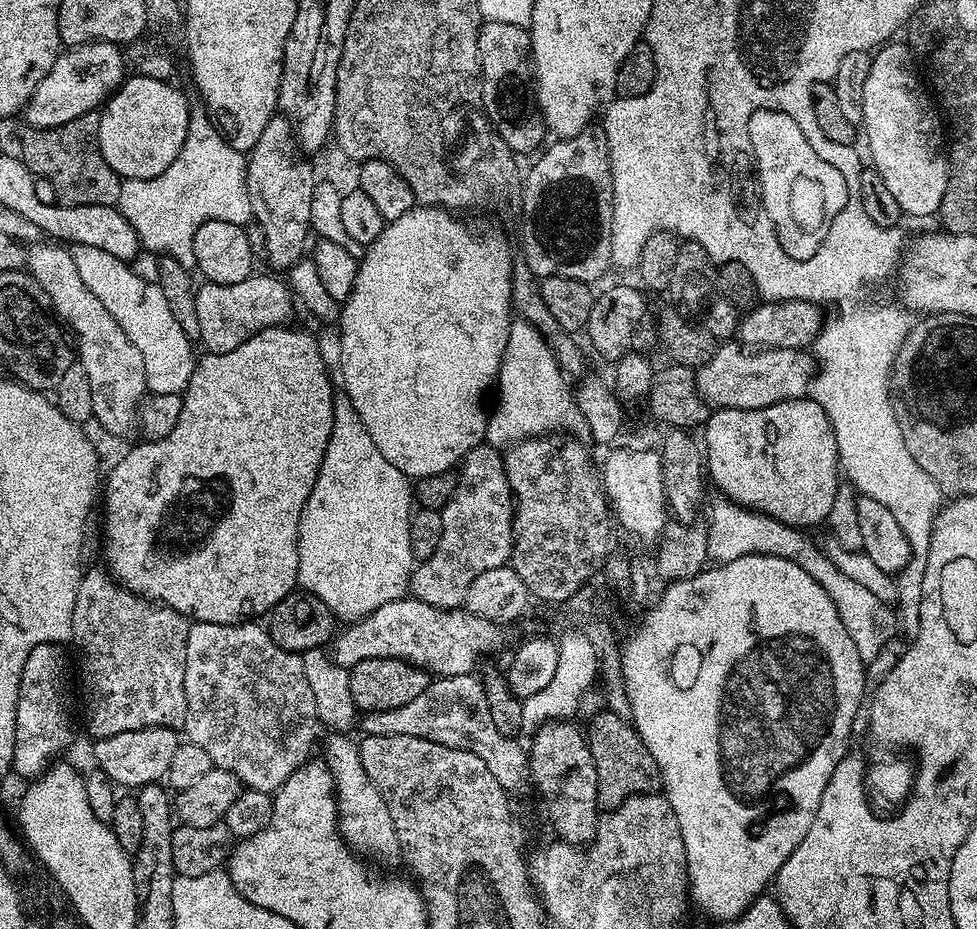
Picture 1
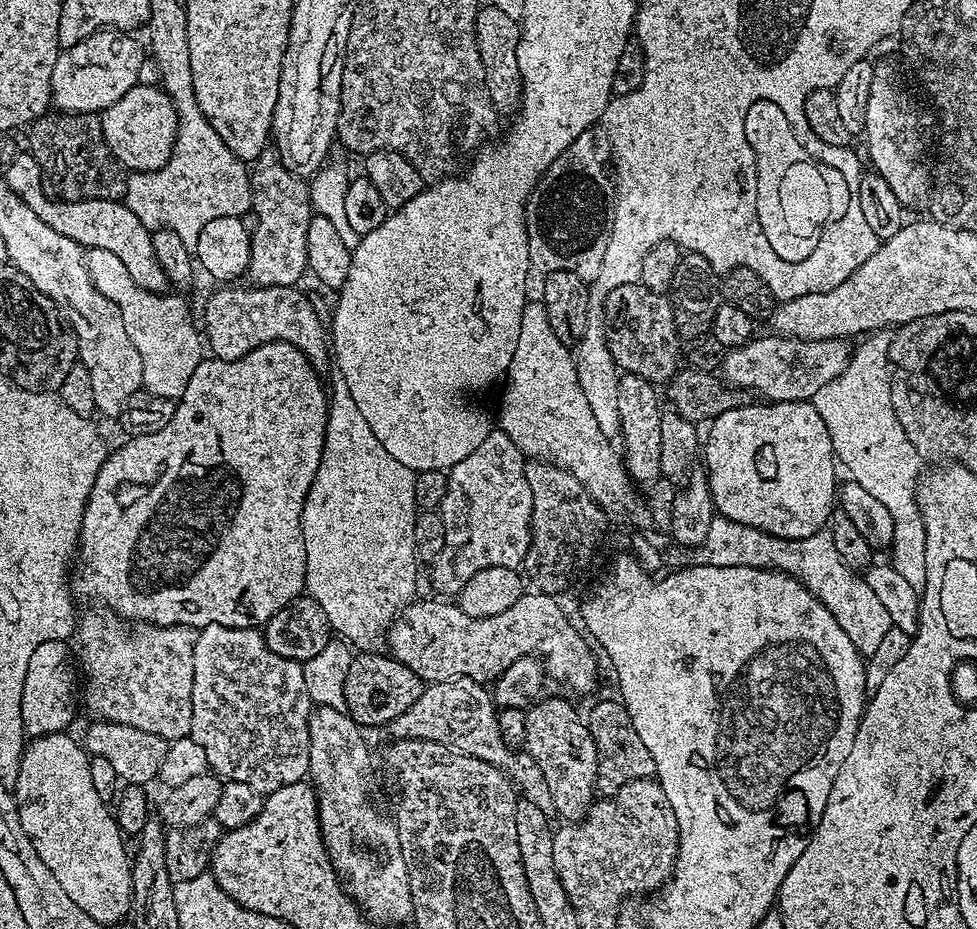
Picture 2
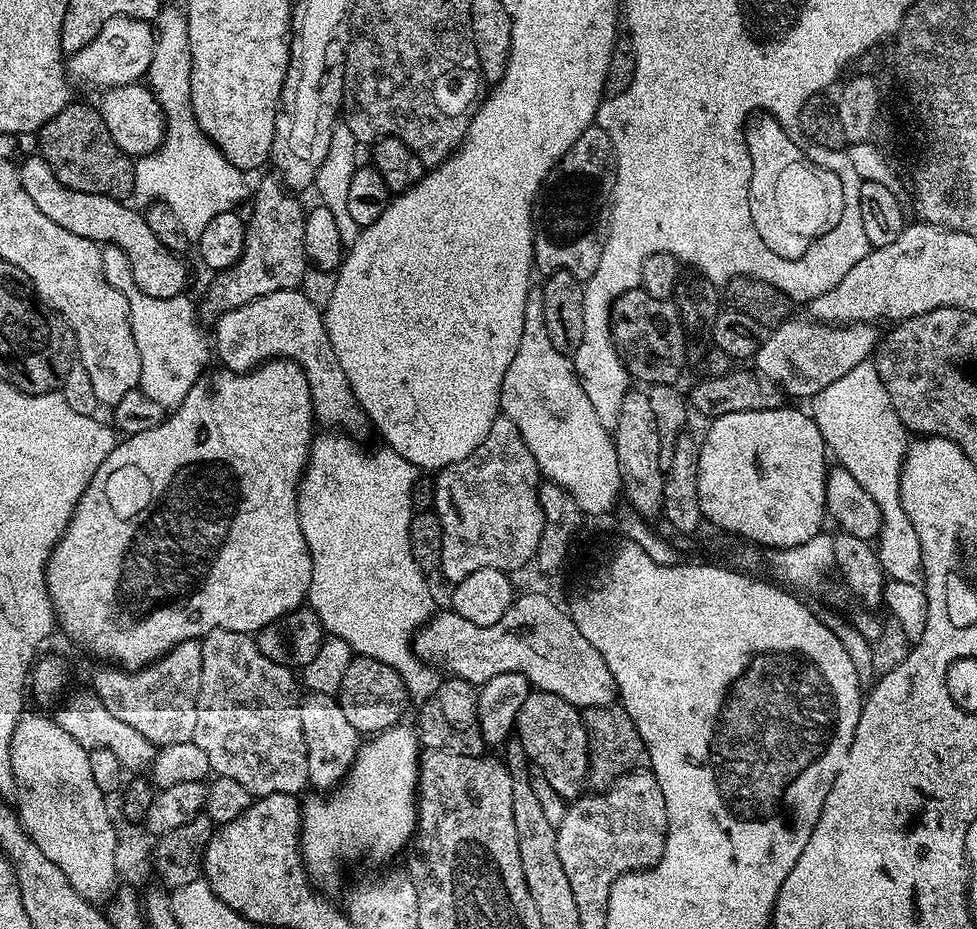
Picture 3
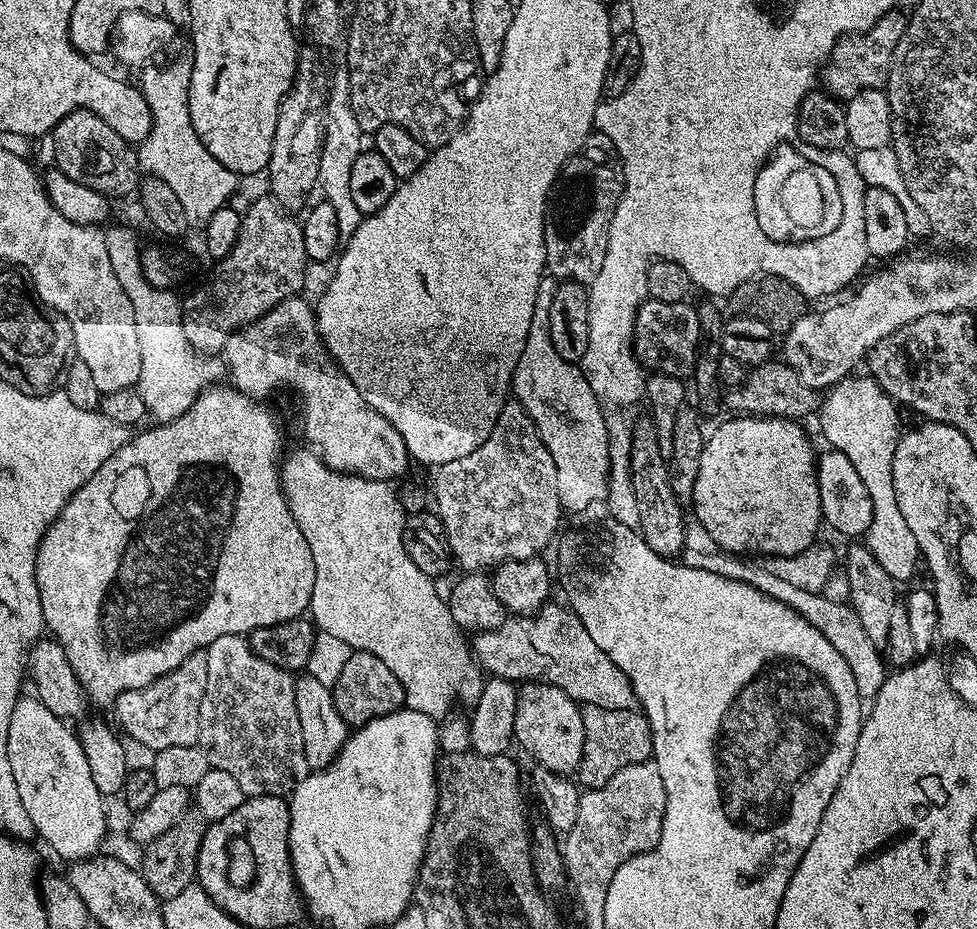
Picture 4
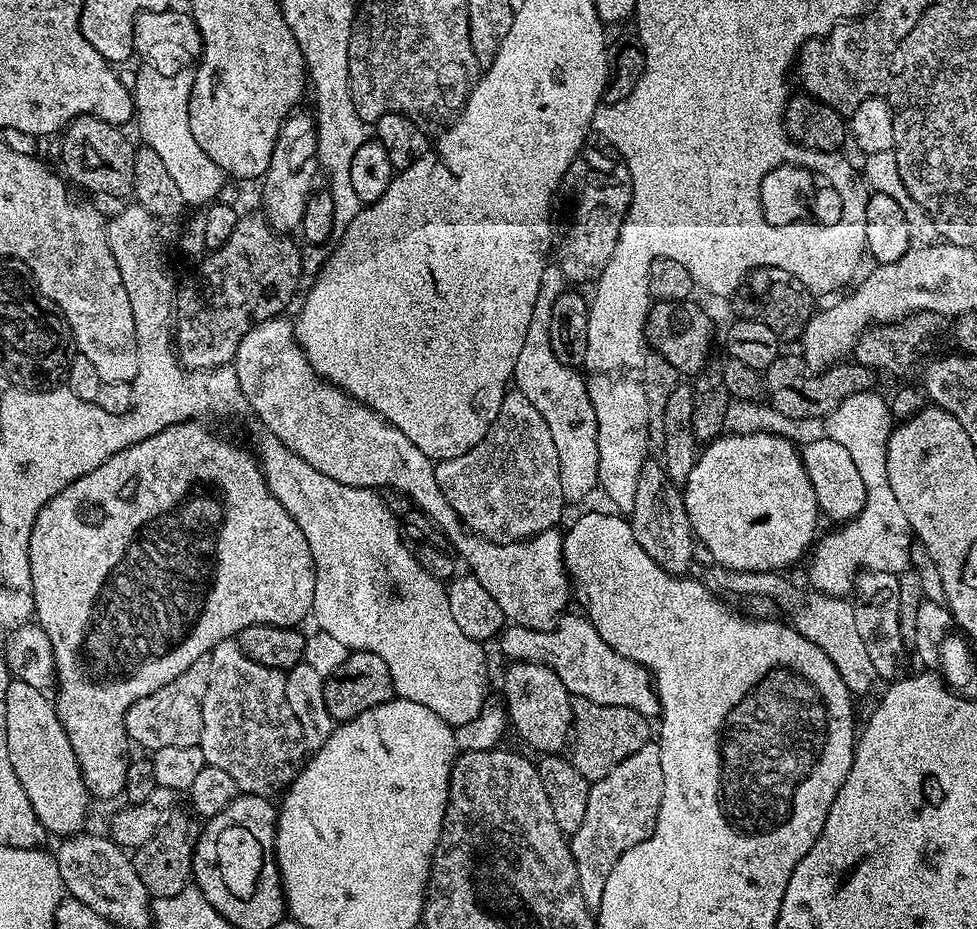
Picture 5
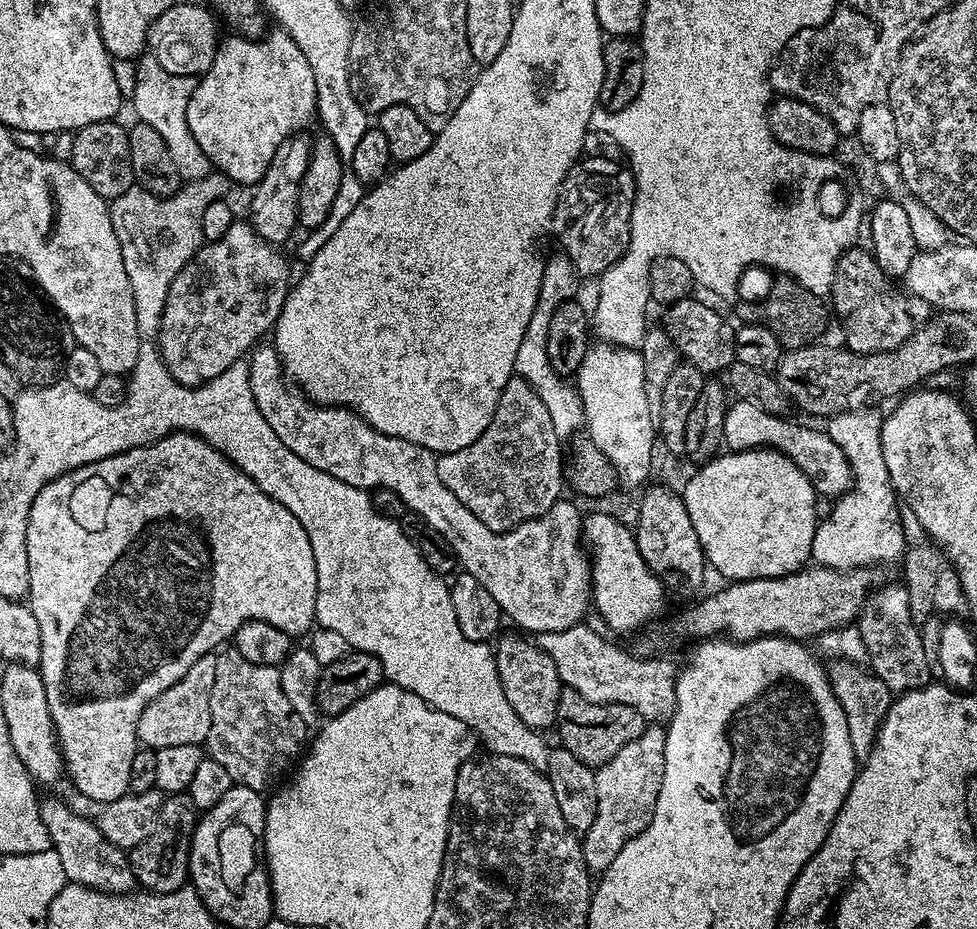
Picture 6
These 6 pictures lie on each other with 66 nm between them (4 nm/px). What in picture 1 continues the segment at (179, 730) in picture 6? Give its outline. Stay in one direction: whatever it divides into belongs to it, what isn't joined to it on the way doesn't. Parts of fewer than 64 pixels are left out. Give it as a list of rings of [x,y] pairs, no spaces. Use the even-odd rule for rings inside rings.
[[[103,567],[92,568],[83,573],[78,586],[78,598],[74,602],[74,622],[72,623],[71,643],[80,647],[80,672],[78,668],[78,684],[84,687],[84,716],[88,719],[88,732],[96,740],[104,740],[114,734],[133,732],[143,728],[175,728],[183,729],[186,722],[186,638],[190,627],[189,617],[166,608],[159,602],[145,600],[128,591],[127,587],[118,586],[117,581]]]

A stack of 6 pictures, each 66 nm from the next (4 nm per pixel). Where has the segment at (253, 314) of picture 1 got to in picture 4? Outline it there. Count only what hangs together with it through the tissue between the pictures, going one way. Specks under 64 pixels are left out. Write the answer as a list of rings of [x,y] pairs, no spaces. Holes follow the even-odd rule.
[[[299,295],[283,300],[260,318],[250,322],[244,328],[237,328],[230,334],[222,353],[227,375],[232,376],[231,383],[255,400],[267,401],[268,392],[289,384],[300,399],[300,428],[309,445],[318,453],[325,464],[329,464],[335,472],[349,472],[352,476],[361,476],[371,480],[391,481],[392,476],[400,476],[410,465],[410,457],[406,450],[406,442],[394,430],[394,426],[378,410],[374,410],[358,394],[358,386],[350,382],[350,378],[336,365],[328,355],[328,347],[322,342],[320,332],[316,329],[316,314],[313,305],[300,300]]]

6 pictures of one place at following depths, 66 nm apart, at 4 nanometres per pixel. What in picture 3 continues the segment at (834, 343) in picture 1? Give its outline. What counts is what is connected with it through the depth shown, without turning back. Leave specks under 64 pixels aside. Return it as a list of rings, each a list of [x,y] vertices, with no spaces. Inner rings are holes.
[[[875,363],[854,366],[850,374],[842,374],[838,382],[830,382],[830,386],[811,397],[810,404],[812,421],[818,426],[825,447],[834,460],[836,455],[835,463],[854,474],[858,486],[862,486],[862,490],[866,490],[866,494],[870,494],[870,498],[878,504],[884,525],[880,527],[876,549],[885,577],[920,584],[924,566],[922,546],[900,501],[900,471],[904,465],[904,454],[908,451],[910,433],[890,402],[890,394],[886,394],[886,386]]]

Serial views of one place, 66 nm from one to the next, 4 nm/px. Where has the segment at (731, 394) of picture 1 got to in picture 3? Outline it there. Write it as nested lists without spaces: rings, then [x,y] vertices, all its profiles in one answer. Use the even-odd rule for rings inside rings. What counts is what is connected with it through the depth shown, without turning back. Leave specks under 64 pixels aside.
[[[789,318],[771,329],[761,339],[754,357],[755,371],[772,380],[789,397],[818,395],[830,382],[838,382],[842,374],[850,374],[854,366],[865,363],[878,344],[878,332],[872,324],[822,324],[811,318]]]

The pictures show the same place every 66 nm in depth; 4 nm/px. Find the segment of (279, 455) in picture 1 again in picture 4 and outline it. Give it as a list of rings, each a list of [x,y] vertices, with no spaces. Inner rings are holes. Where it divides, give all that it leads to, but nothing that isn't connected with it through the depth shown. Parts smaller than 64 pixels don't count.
[[[224,382],[205,388],[198,394],[194,406],[182,414],[182,418],[174,418],[152,428],[145,427],[140,430],[145,432],[137,431],[114,454],[110,454],[110,458],[98,466],[94,478],[79,485],[69,495],[59,518],[45,530],[36,555],[36,581],[44,626],[49,633],[52,631],[51,639],[62,646],[89,701],[101,700],[111,705],[126,690],[145,688],[150,682],[177,668],[190,654],[207,649],[214,638],[247,634],[262,626],[295,620],[309,611],[314,594],[314,557],[310,554],[306,538],[300,536],[298,522],[294,522],[294,514],[280,485],[280,447],[284,440],[280,437],[280,424],[268,406]]]

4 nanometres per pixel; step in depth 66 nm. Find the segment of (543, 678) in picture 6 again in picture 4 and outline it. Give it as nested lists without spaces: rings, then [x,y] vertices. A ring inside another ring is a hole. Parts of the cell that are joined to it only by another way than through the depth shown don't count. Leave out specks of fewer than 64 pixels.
[[[543,680],[521,683],[516,697],[518,698],[518,710],[514,710],[514,730],[512,731],[515,743],[521,744],[537,760],[535,763],[539,767],[561,774],[575,773],[582,762],[582,746],[584,745],[581,705],[570,699],[558,686]]]

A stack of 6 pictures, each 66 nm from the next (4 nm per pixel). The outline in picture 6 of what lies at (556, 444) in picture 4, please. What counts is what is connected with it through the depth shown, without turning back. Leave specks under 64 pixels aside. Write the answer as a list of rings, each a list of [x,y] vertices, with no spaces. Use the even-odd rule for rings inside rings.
[[[558,252],[545,261],[542,272],[542,284],[539,286],[538,302],[535,303],[534,312],[530,316],[526,333],[522,334],[522,342],[518,346],[518,355],[515,359],[515,373],[520,375],[532,387],[534,394],[542,398],[542,406],[550,413],[550,422],[554,422],[554,430],[561,438],[575,437],[576,431],[585,427],[582,398],[578,394],[575,383],[571,379],[559,376],[550,366],[550,354],[546,354],[547,331],[550,316],[554,310],[565,301],[575,297],[576,280],[578,274],[568,257]]]

